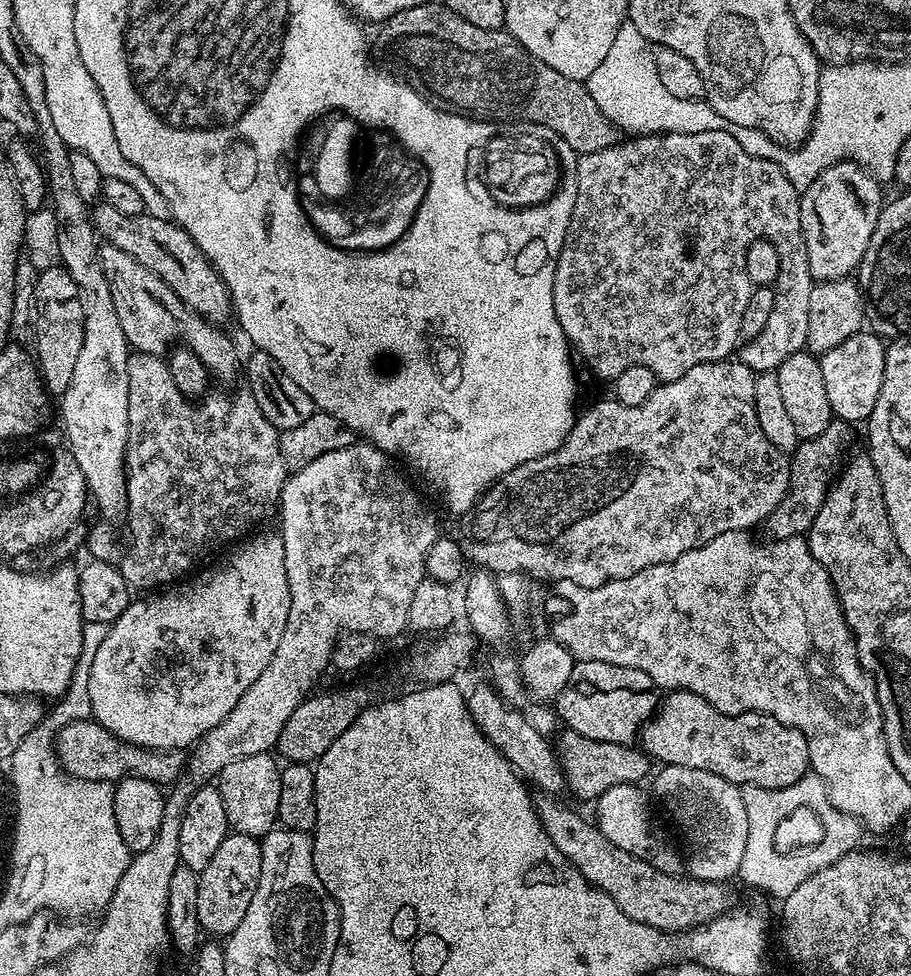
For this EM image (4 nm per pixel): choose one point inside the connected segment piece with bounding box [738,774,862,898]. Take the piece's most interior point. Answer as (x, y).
(761, 865)

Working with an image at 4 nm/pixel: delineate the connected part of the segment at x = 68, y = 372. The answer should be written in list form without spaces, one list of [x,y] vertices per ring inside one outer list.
[[[45,268],[37,284],[38,324],[34,343],[34,359],[40,369],[44,386],[53,397],[63,396],[74,378],[74,365],[78,362],[78,350],[82,350],[84,315],[78,286],[67,274],[58,274],[56,268]]]

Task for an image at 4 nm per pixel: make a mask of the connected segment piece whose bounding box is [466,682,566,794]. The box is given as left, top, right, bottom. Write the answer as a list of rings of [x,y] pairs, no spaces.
[[[488,682],[478,685],[472,693],[469,691],[466,699],[470,714],[484,737],[512,763],[513,768],[529,785],[541,788],[538,790],[544,794],[560,794],[560,791],[565,791],[564,771],[553,741],[534,730],[534,726],[530,726],[530,722],[524,717],[523,711],[504,701]]]

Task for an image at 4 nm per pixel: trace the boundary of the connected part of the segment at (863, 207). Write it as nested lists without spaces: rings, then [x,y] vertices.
[[[840,160],[822,170],[822,174],[800,192],[802,238],[806,242],[804,260],[813,281],[842,280],[859,269],[880,217],[880,188],[881,181],[855,160]]]

